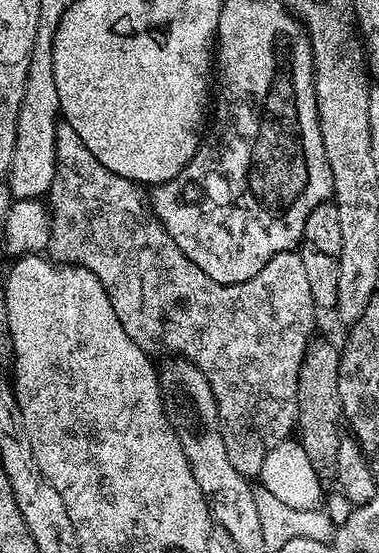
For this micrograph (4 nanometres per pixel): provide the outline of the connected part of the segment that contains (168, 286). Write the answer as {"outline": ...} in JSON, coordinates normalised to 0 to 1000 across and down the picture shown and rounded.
{"outline":[[[172,217],[156,219],[148,231],[148,318],[137,325],[137,340],[127,353],[132,376],[129,465],[140,472],[179,481],[232,485],[232,492],[243,492],[253,499],[253,506],[264,506],[264,514],[285,528],[285,535],[296,542],[296,557],[306,557],[306,571],[317,571],[317,586],[327,586],[327,600],[338,600],[338,608],[348,608],[354,620],[383,633],[388,640],[406,644],[414,642],[414,633],[441,633],[441,642],[485,647],[528,673],[538,673],[538,680],[559,702],[559,716],[570,716],[570,738],[575,750],[586,756],[586,787],[591,788],[591,810],[602,810],[602,832],[612,832],[612,846],[623,846],[623,854],[633,854],[633,861],[662,868],[678,866],[686,846],[697,839],[697,825],[707,825],[707,817],[718,817],[718,810],[728,810],[728,803],[757,797],[778,783],[786,761],[781,694],[792,680],[792,658],[802,651],[807,631],[818,627],[834,604],[828,599],[834,555],[823,521],[813,514],[797,461],[776,452],[752,452],[718,463],[718,470],[707,470],[707,477],[697,477],[697,485],[686,485],[686,492],[675,492],[675,499],[665,499],[665,506],[609,517],[570,514],[570,506],[559,506],[538,492],[528,492],[528,485],[517,485],[517,477],[507,477],[507,470],[496,470],[496,463],[485,463],[485,456],[475,456],[475,448],[464,448],[464,434],[454,434],[454,427],[443,427],[443,420],[406,392],[388,360],[380,356],[380,344],[377,351],[375,344],[377,338],[367,331],[338,325],[327,318],[306,318],[306,311],[285,311],[285,304],[274,304],[274,297],[264,297],[264,289],[253,289],[253,282],[243,282],[243,275],[232,275],[232,266],[222,262],[222,253],[211,253],[201,231],[190,231],[190,224],[179,224]]]}

